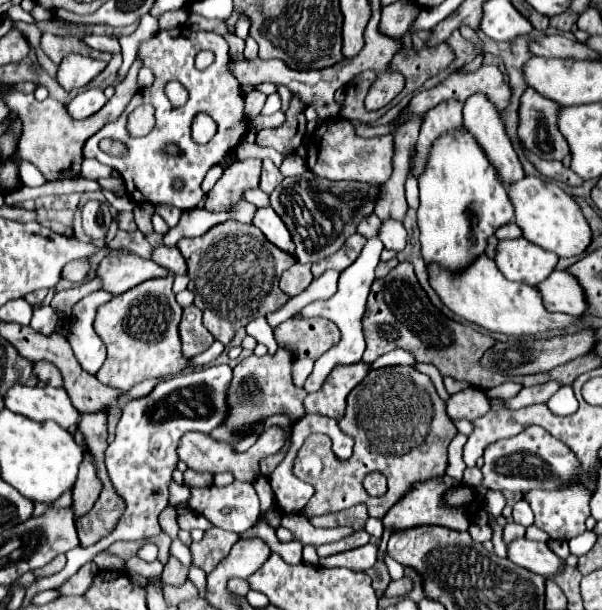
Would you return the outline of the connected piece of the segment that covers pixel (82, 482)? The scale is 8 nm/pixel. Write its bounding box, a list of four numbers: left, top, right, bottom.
[73,448,103,516]

